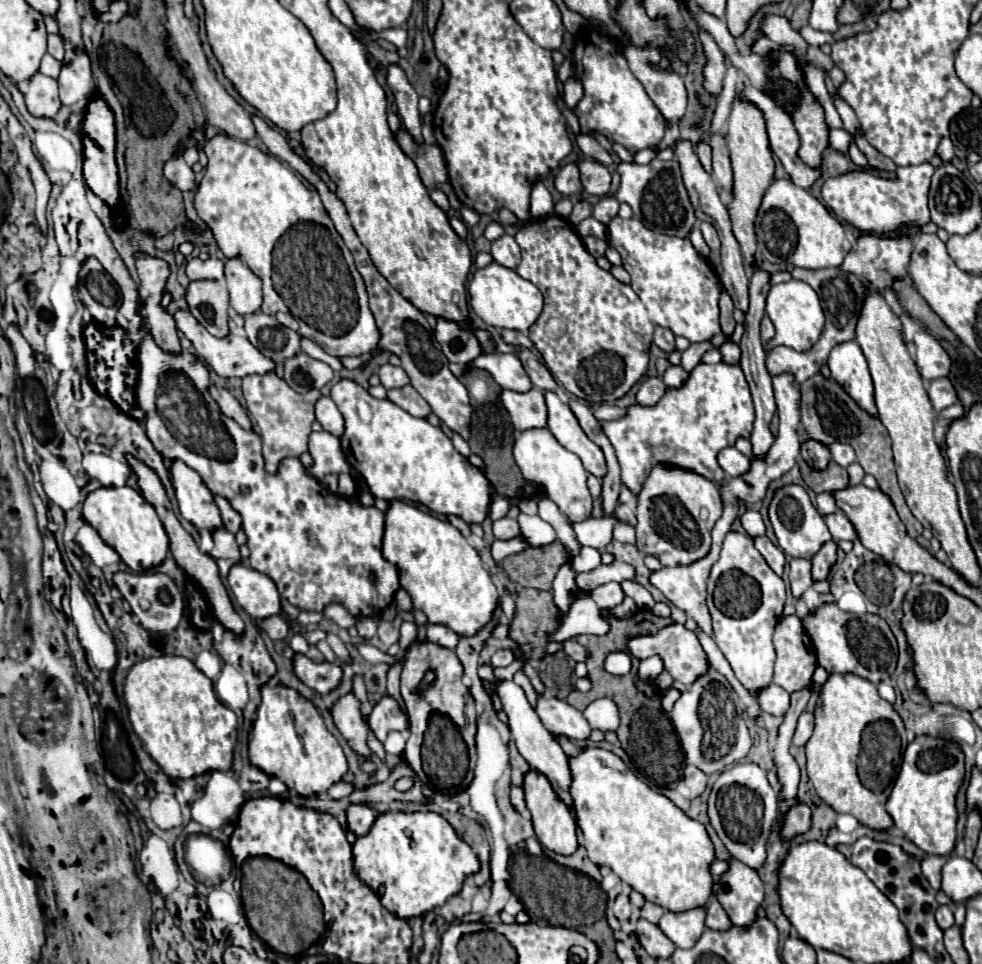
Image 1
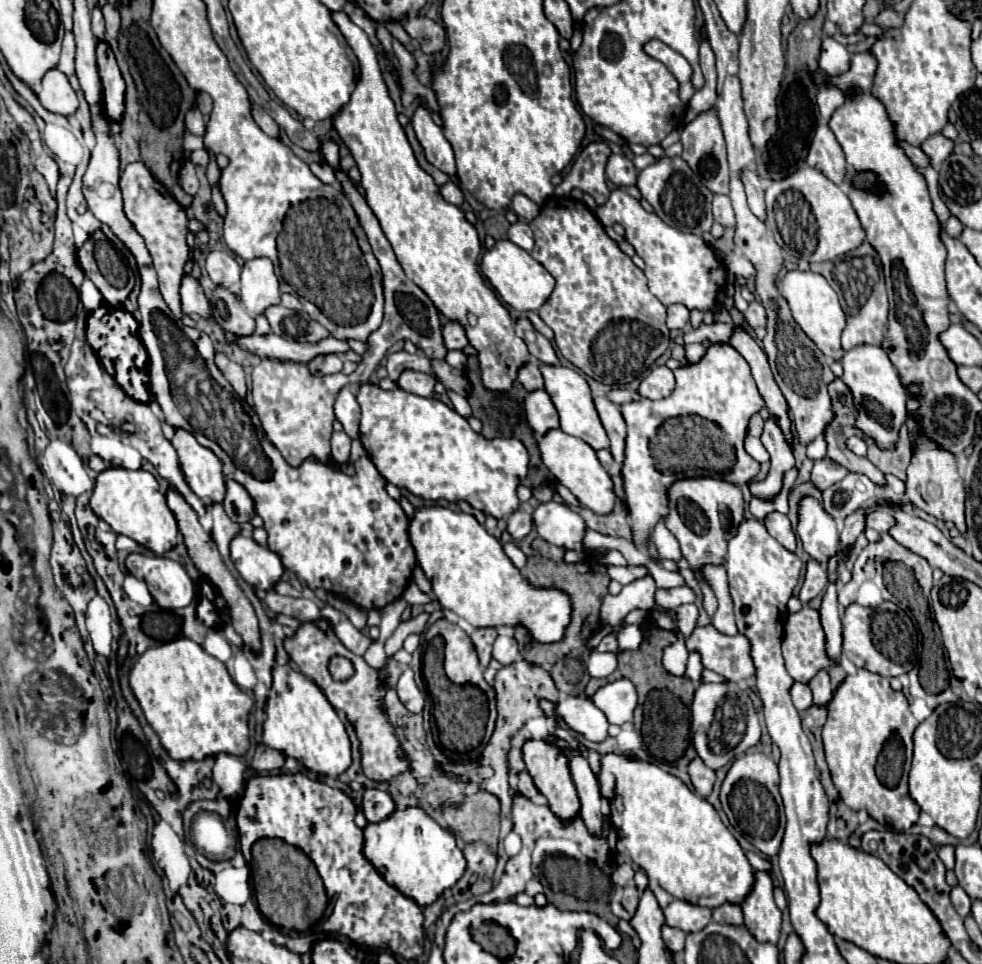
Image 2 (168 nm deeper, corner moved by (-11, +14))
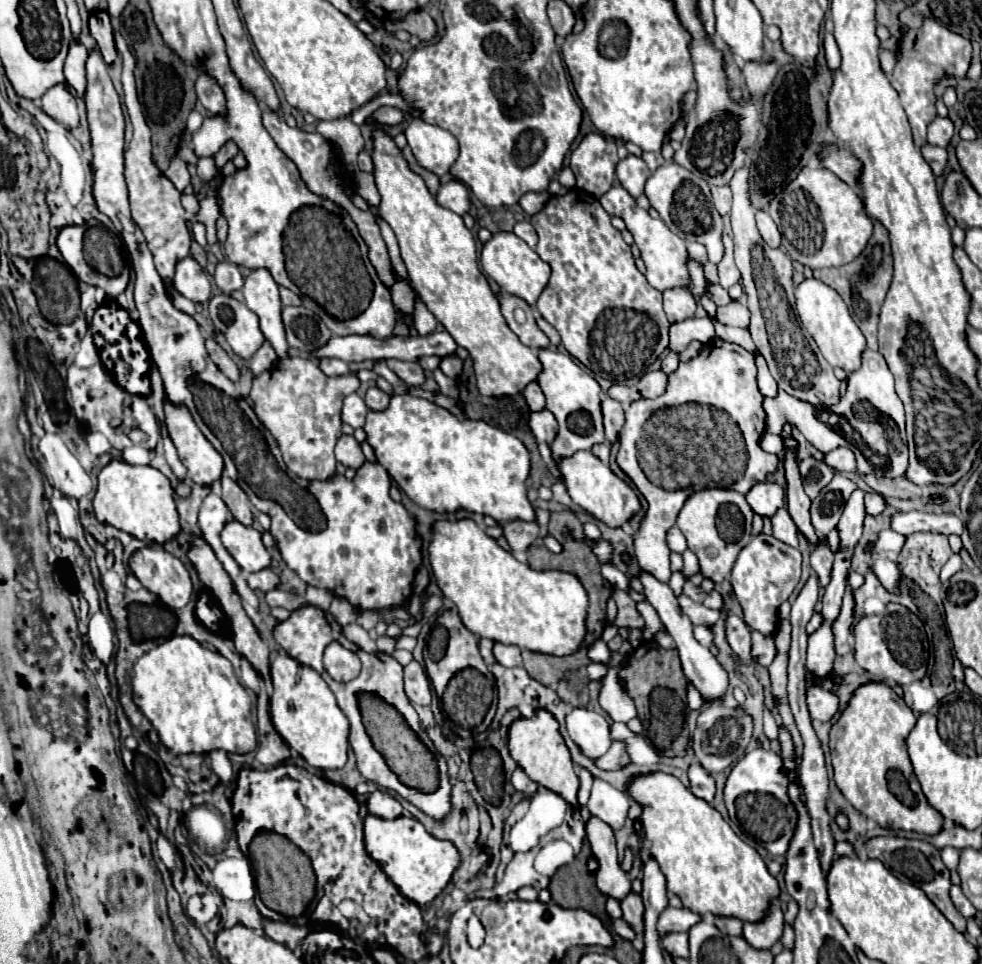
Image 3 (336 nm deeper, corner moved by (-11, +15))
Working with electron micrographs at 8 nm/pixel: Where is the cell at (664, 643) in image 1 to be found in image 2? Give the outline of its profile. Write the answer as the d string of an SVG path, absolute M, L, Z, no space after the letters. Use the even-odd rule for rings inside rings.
M711 624L697 626L687 638L687 650L699 650L705 668L723 674L733 682L747 680L755 674L751 642L747 636L725 636Z

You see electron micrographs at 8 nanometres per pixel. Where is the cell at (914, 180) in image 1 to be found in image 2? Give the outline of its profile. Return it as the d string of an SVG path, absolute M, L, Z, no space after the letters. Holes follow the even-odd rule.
M933 134L921 144L923 152L931 158L931 166L935 166L935 168L953 152L953 146L955 146L953 140L945 138L943 134Z

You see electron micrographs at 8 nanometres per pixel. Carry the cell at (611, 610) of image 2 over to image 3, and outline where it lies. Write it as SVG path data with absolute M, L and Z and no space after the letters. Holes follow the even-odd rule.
M715 337L701 349L701 353L695 359L687 363L679 363L677 371L669 375L667 391L661 397L633 401L625 411L627 421L619 435L617 463L623 469L623 473L635 483L635 487L641 491L641 495L649 505L645 517L641 519L639 531L635 533L633 555L643 571L651 573L655 579L663 583L667 583L671 577L671 569L669 569L671 551L665 543L665 533L669 527L675 525L677 513L683 507L685 499L691 493L707 487L725 487L745 495L755 483L767 481L767 475L773 473L777 467L779 461L777 455L769 455L759 447L759 437L765 429L765 411L761 407L763 395L757 389L755 375L757 369L751 353L747 353L739 345Z

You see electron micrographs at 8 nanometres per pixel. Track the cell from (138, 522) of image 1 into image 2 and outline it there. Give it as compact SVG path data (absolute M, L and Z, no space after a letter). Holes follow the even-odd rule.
M109 468L103 470L93 488L91 496L93 512L103 518L117 534L125 534L149 548L155 554L165 554L177 544L177 522L173 512L167 506L165 494L159 490L159 482L151 472L145 470L125 470L125 468Z

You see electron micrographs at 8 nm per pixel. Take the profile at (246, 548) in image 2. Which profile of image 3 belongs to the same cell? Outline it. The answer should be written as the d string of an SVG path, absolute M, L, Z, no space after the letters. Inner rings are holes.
M229 521L221 533L223 545L245 573L255 573L271 567L271 553L261 543L261 533L253 527L243 527L239 521Z

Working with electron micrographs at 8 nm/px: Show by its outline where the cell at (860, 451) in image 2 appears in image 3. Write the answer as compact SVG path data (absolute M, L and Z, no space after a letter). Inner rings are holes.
M839 447L839 449L833 449L827 453L825 457L825 463L837 471L855 471L855 455L851 453L849 447Z

